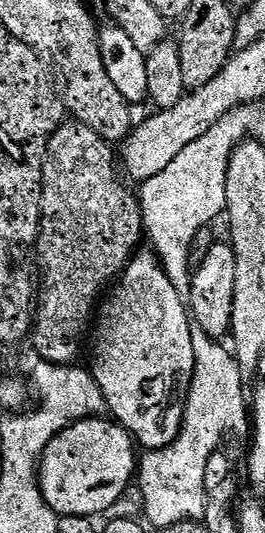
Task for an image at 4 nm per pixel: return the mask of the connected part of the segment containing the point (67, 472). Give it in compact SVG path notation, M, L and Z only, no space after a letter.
M97 417L65 426L63 433L50 441L39 463L39 487L50 509L60 517L97 517L110 510L131 483L133 486L138 451L132 436L119 423Z

